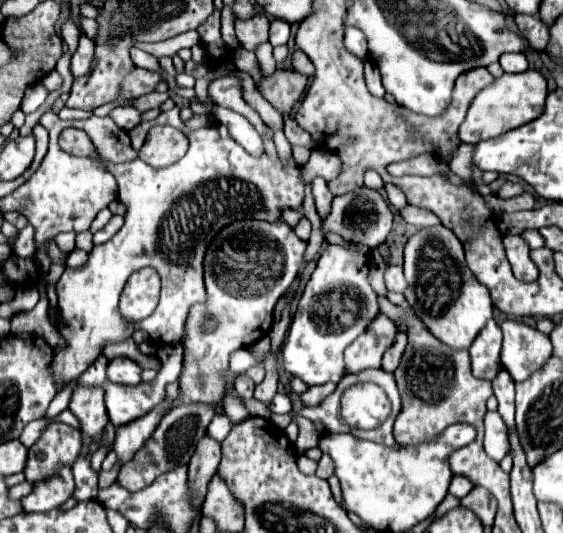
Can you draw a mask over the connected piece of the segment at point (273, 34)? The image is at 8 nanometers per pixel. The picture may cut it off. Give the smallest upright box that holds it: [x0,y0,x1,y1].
[270,19,290,47]

